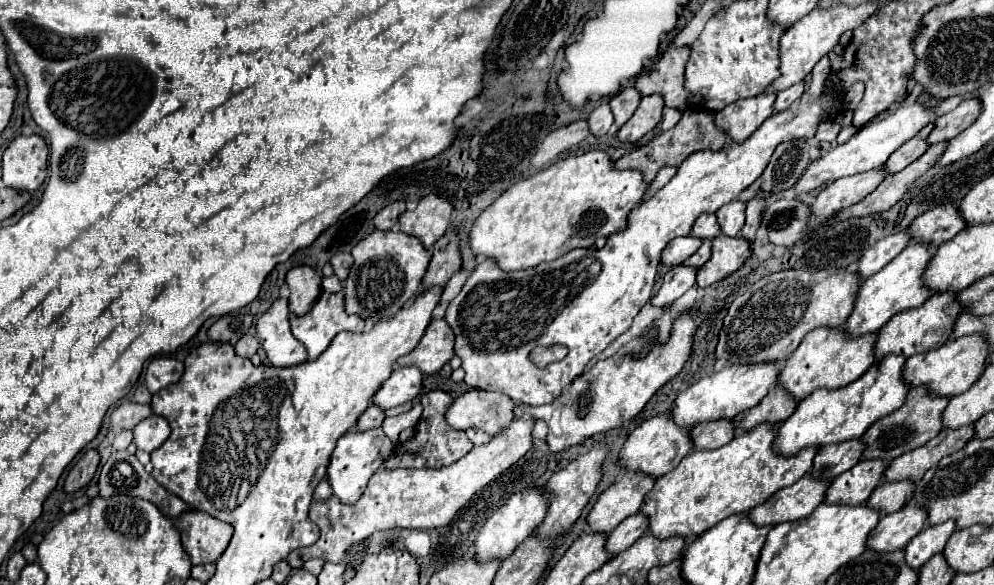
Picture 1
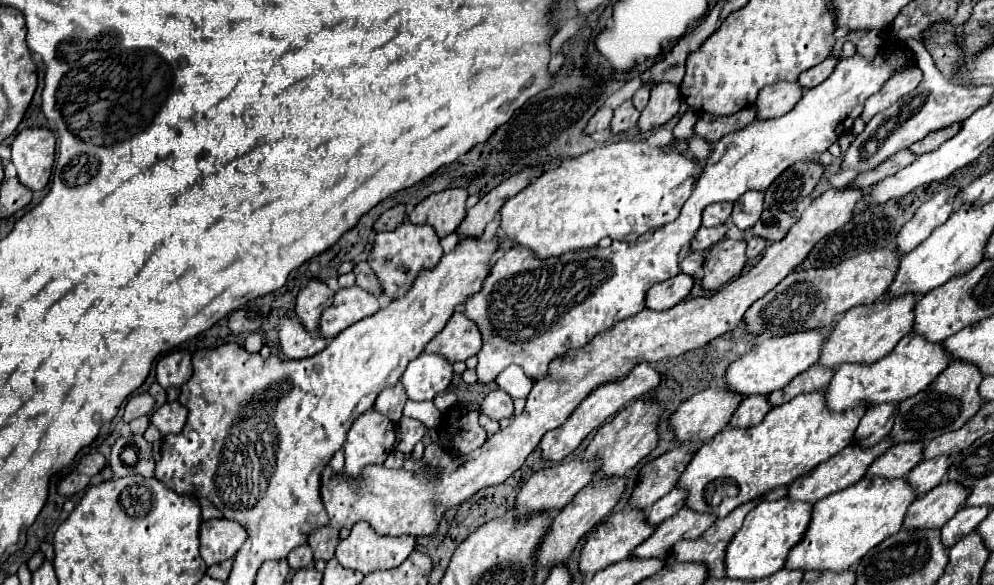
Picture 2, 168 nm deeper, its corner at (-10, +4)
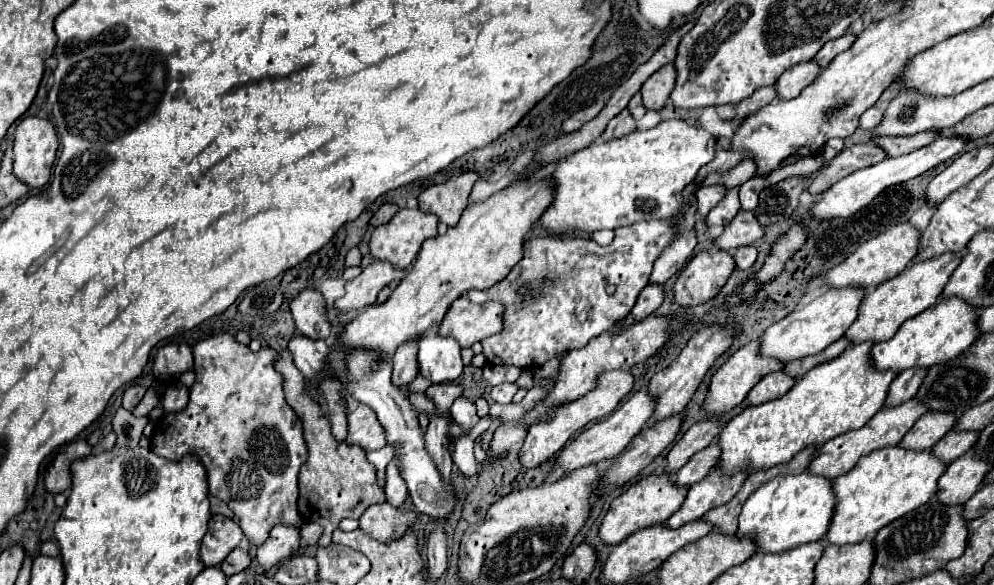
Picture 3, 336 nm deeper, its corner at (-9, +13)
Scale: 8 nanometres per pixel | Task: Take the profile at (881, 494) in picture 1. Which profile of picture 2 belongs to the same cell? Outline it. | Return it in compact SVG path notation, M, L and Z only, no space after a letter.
M940 456L934 460L924 460L908 472L906 482L910 484L912 490L916 490L918 496L922 496L942 482L946 470L948 470L948 458L946 456Z

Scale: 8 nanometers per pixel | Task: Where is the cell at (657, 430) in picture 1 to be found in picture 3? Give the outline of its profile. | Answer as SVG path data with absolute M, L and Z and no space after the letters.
M759 339L757 341L751 341L747 343L745 347L741 347L737 353L733 353L729 357L729 361L713 375L713 381L709 385L709 395L707 395L707 401L705 401L705 409L709 413L727 413L729 409L733 409L735 405L743 403L743 399L747 397L747 393L753 389L753 385L757 381L761 381L767 373L771 371L783 371L785 363L783 361L777 361L773 357L765 357L761 355L761 343Z

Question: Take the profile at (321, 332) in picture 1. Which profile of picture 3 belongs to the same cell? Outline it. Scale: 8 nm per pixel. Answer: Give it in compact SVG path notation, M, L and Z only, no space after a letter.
M373 261L363 269L363 273L347 281L345 295L335 301L335 309L345 313L359 313L363 307L375 303L379 291L391 281L401 281L407 275L407 269L399 269L387 261Z

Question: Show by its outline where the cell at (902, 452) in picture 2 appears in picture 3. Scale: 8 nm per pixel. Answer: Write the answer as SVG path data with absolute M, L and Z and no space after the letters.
M927 411L915 427L903 437L901 445L907 445L907 449L931 449L935 443L941 441L945 433L949 433L957 423L957 417L953 413L937 413Z

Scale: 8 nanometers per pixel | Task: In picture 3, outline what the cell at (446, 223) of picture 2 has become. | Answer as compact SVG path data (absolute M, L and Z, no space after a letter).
M469 171L455 179L441 183L441 185L433 185L433 187L425 189L419 195L419 209L425 213L437 215L439 221L449 227L455 225L467 207L471 187L475 185L477 179L479 179L479 175Z

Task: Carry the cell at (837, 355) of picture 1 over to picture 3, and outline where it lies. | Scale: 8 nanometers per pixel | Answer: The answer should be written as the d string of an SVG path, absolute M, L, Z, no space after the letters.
M965 251L943 253L943 257L935 257L935 261L921 261L921 259L913 261L911 267L907 267L903 273L889 279L887 283L879 285L875 291L871 291L863 299L859 317L847 329L845 337L851 339L853 343L863 343L863 341L881 343L881 341L891 339L897 333L897 329L903 325L903 321L919 315L921 311L925 311L927 307L931 307L939 301L947 281L951 279L953 269L959 265L963 255L965 255Z

